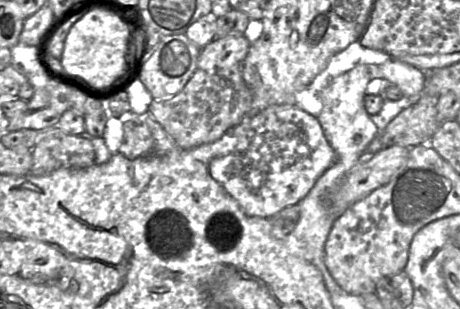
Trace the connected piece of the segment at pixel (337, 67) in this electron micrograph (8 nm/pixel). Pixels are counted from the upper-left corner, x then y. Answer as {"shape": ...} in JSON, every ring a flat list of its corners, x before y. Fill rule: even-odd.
{"shape":[[359,40,354,41,330,59,326,68,313,81,312,87,320,87,360,64,383,64,386,61,386,55,363,47]]}

